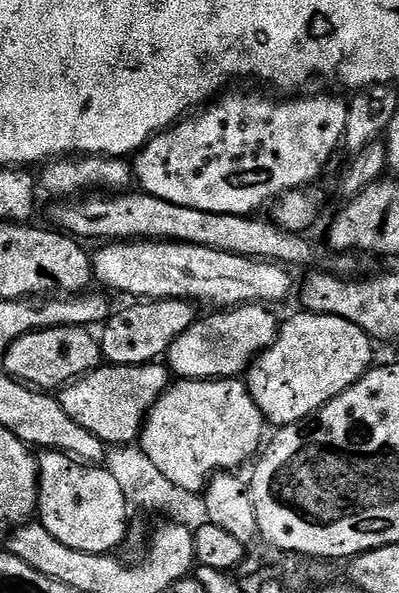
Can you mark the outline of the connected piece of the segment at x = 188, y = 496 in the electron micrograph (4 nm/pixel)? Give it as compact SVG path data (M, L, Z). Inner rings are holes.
M113 446L106 458L106 468L118 482L123 495L131 508L146 511L165 511L173 524L186 527L195 532L199 527L211 524L206 510L206 503L200 493L188 492L178 488L154 466L150 457L139 446Z

